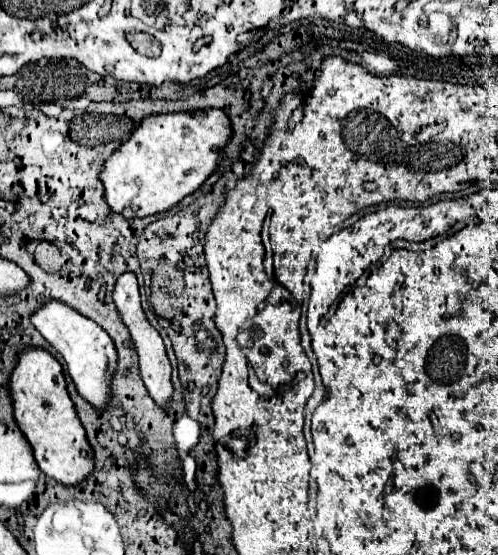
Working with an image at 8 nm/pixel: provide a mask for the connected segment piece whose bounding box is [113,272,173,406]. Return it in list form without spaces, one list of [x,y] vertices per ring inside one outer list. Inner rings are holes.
[[[125,272],[117,278],[115,282],[115,288],[113,288],[113,302],[119,310],[119,316],[123,320],[123,324],[127,326],[129,334],[131,334],[131,340],[135,344],[135,350],[137,350],[137,358],[139,358],[139,368],[141,368],[141,378],[151,394],[151,398],[159,404],[159,406],[165,406],[171,402],[171,392],[173,392],[173,386],[171,386],[171,364],[169,364],[169,358],[165,354],[165,346],[163,346],[163,340],[159,336],[159,332],[147,322],[145,314],[143,314],[143,308],[141,308],[141,300],[139,300],[139,286],[137,286],[137,278],[133,272]]]

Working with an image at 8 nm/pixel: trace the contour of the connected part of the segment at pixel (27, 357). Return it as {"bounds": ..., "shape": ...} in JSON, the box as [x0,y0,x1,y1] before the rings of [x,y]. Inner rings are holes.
{"bounds":[7,348,93,486],"shape":[[[23,348],[17,354],[17,366],[15,366],[13,374],[9,376],[7,388],[9,388],[9,396],[13,400],[15,422],[17,422],[19,430],[25,434],[27,442],[31,444],[33,456],[35,456],[41,472],[45,472],[49,478],[53,478],[61,484],[67,484],[67,486],[81,484],[85,480],[85,476],[89,476],[89,472],[93,470],[93,452],[89,448],[89,442],[87,442],[85,430],[81,426],[81,420],[75,412],[75,406],[69,398],[61,364],[43,348]]]}

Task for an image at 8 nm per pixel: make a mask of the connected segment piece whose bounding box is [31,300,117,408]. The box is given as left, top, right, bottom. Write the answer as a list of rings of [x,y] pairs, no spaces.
[[[47,300],[43,306],[39,306],[31,314],[31,324],[63,356],[63,360],[67,362],[67,372],[77,386],[77,392],[95,408],[105,408],[111,400],[109,384],[117,366],[117,350],[111,336],[99,324],[59,300]]]

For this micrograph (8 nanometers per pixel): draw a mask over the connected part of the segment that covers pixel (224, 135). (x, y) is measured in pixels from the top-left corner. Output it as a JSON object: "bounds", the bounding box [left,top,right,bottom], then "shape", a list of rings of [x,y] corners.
{"bounds":[99,108,231,218],"shape":[[[217,108],[195,110],[195,112],[179,112],[179,114],[151,114],[141,120],[141,124],[133,130],[129,140],[125,140],[103,164],[99,180],[105,188],[107,206],[123,214],[125,218],[145,218],[157,212],[165,212],[173,208],[181,198],[193,194],[217,168],[223,160],[223,148],[231,138],[227,114]]]}

